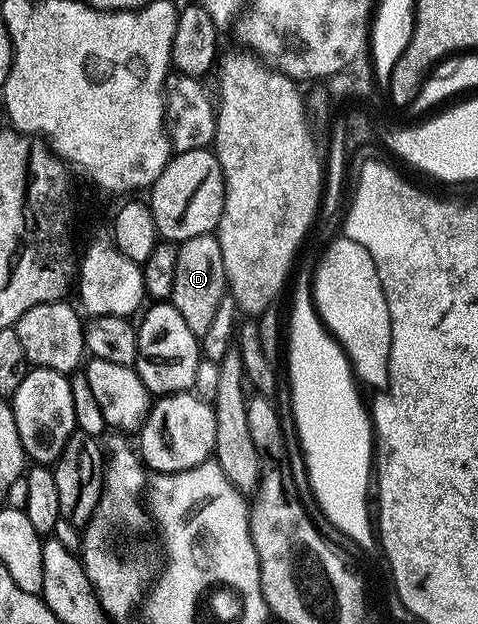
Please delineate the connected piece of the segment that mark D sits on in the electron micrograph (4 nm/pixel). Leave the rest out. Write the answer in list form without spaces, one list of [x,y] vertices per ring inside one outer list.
[[[216,233],[191,236],[191,240],[180,243],[177,246],[175,274],[168,301],[173,303],[175,312],[183,316],[187,328],[191,328],[191,332],[195,335],[205,334],[207,328],[211,328],[211,320],[215,320],[215,312],[219,312],[219,304],[226,297],[223,252],[219,248]]]

